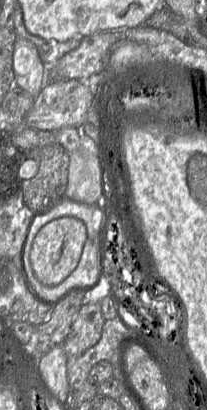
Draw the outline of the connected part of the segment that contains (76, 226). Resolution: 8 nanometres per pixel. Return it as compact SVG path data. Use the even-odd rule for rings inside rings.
M60 217L45 224L36 234L30 250L30 263L37 280L54 287L77 268L87 239L85 224L74 217Z

